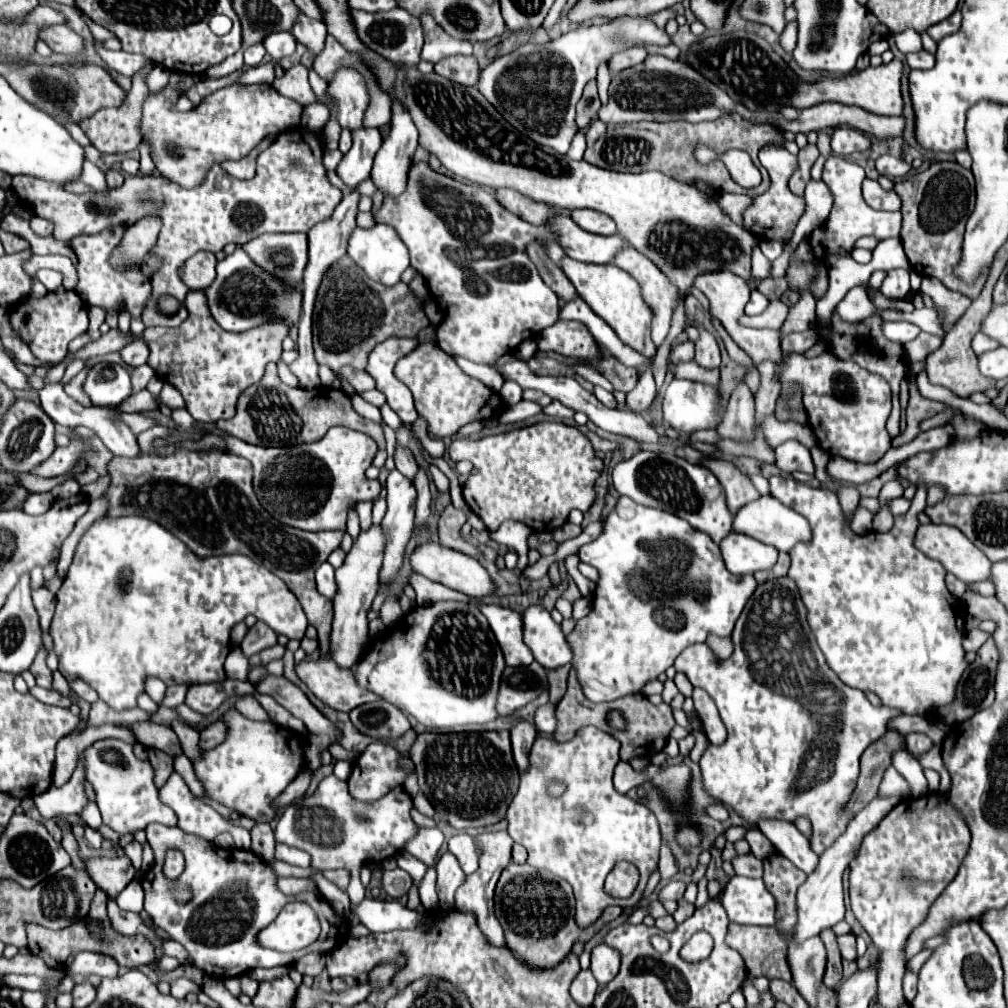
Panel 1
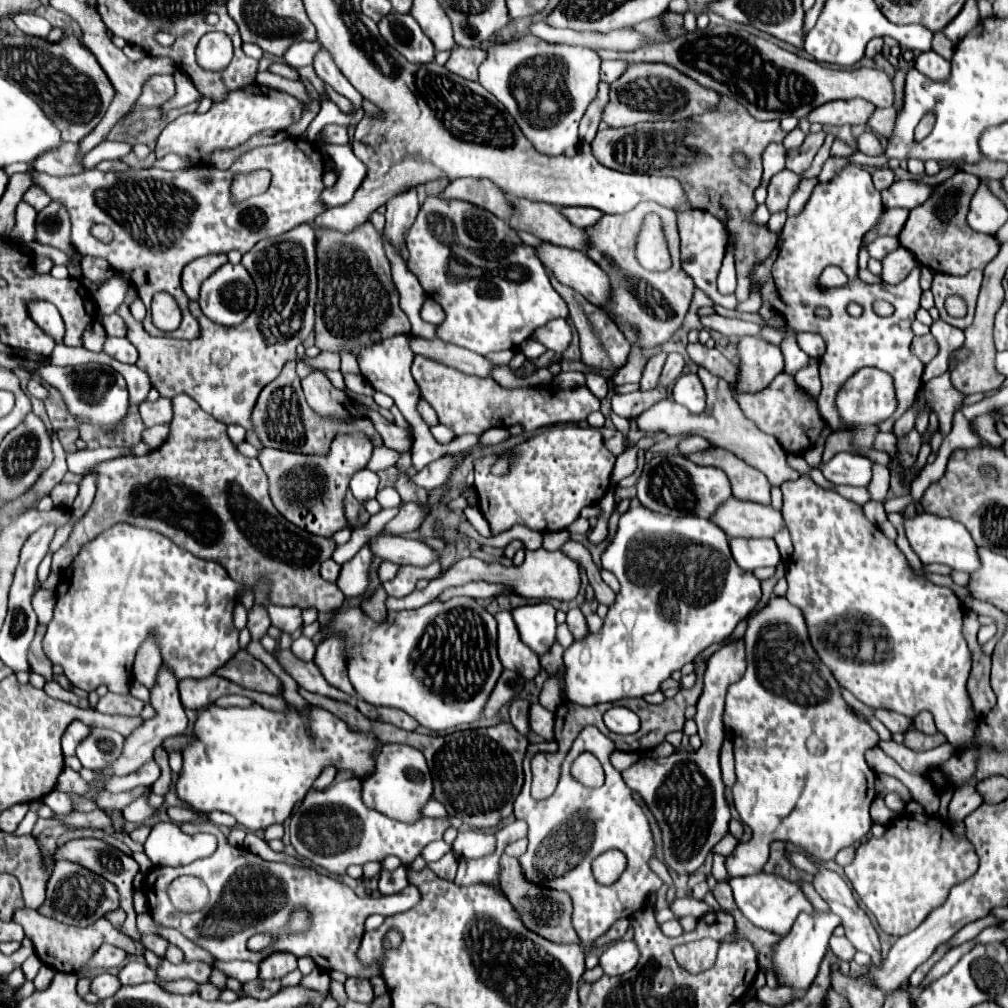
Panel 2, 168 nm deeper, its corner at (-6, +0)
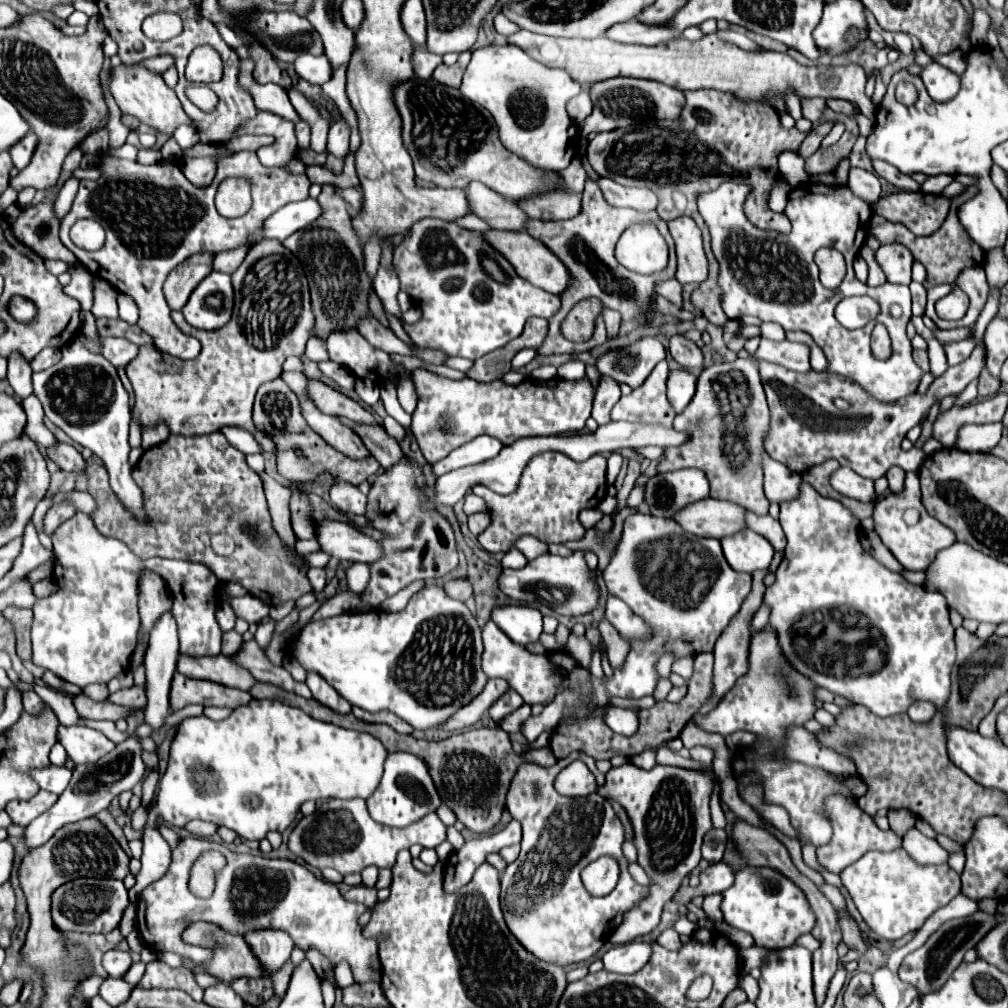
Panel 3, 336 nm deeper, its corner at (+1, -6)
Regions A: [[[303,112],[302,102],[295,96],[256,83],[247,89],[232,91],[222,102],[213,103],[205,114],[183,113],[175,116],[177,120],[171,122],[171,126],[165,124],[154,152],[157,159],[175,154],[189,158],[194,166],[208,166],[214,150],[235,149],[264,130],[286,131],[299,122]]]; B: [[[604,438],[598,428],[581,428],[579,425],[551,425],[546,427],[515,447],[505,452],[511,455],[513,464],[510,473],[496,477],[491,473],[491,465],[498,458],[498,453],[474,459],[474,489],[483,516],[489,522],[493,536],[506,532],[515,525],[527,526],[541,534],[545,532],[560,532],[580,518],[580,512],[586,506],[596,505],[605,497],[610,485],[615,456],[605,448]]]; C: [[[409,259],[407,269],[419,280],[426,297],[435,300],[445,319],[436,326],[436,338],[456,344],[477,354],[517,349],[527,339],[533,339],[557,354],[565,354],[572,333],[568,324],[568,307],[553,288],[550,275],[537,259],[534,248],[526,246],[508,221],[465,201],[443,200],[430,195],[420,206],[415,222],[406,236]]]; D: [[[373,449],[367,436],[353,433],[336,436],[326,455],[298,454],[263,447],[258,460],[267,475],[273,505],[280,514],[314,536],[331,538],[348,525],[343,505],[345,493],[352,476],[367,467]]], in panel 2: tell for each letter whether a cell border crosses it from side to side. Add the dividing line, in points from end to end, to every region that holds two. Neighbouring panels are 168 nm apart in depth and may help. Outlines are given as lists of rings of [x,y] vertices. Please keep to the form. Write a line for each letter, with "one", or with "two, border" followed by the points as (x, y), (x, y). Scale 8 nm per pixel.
A: one
B: one
C: two, border (567, 319), (562, 317), (549, 319), (542, 325), (539, 325), (529, 335), (530, 338)
D: one

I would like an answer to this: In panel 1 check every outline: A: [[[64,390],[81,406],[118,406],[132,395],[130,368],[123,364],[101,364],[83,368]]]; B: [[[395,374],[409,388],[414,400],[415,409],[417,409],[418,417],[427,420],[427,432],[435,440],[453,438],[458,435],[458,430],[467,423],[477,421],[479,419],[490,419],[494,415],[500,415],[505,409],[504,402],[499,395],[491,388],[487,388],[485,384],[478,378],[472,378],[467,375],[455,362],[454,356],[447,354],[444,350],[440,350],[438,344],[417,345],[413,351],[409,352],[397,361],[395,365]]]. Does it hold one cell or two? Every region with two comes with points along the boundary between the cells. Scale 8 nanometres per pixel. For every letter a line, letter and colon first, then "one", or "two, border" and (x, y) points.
A: two, border (91, 368), (82, 384), (82, 389), (90, 404)
B: one

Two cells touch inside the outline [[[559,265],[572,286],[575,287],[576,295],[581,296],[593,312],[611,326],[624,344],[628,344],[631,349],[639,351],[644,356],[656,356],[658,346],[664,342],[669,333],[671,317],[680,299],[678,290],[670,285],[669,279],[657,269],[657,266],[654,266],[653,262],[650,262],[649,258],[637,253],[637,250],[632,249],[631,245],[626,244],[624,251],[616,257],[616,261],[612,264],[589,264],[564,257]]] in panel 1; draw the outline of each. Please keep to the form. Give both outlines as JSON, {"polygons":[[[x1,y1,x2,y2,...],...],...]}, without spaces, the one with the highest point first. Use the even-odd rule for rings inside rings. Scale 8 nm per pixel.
{"polygons":[[[626,244,624,251,616,257,614,265,632,274,644,294,645,302,653,312,651,339,659,346,664,342,671,325,671,317,677,306,679,293,670,285,669,279,631,245]],[[564,257,560,262,561,270,575,287,576,295,587,302,593,312,611,326,617,337,631,349,647,357,656,356,658,346,651,339,653,312,632,274,612,264,597,265,579,262]]]}

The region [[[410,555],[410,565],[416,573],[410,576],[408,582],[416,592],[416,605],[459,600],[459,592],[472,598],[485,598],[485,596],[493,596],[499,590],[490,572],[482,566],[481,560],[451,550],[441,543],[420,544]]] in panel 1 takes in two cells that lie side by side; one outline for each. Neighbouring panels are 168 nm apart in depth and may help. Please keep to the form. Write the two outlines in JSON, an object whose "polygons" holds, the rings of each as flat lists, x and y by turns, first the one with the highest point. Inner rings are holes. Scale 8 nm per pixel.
{"polygons":[[[441,543,420,544,410,555,410,565,416,573,425,576,432,582,456,590,456,592,462,592,468,597,490,597,499,590,499,586,493,582,490,572,482,566,481,560,462,554,462,552,451,550,451,548,441,545]],[[412,574,408,580,416,592,416,605,428,605,445,600,459,600,459,592,447,586,432,582,421,576,421,574]]]}

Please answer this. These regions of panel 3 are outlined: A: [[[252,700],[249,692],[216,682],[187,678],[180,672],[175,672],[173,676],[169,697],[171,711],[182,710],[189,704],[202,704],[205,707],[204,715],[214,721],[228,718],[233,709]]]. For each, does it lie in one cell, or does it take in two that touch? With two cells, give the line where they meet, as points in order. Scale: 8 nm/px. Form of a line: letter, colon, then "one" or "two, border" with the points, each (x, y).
A: two, border (205, 707), (214, 705), (226, 706), (232, 709)

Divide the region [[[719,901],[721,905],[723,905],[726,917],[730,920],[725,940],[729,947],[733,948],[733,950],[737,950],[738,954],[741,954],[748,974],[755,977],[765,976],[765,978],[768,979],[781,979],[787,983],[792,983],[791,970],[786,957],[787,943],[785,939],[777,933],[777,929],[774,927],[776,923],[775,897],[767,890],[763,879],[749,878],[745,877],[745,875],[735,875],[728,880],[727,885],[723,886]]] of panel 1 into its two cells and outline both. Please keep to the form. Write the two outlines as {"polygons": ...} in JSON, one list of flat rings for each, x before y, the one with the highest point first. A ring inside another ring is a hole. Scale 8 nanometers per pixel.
{"polygons":[[[735,875,728,880,727,885,723,886,719,901,723,905,730,923,763,927,774,927,776,923,775,897,767,890,763,879]],[[729,923,725,940,729,947,741,954,749,975,755,977,765,976,768,979,781,979,787,983,792,983,791,970,786,957,787,943,777,933,775,927]]]}

